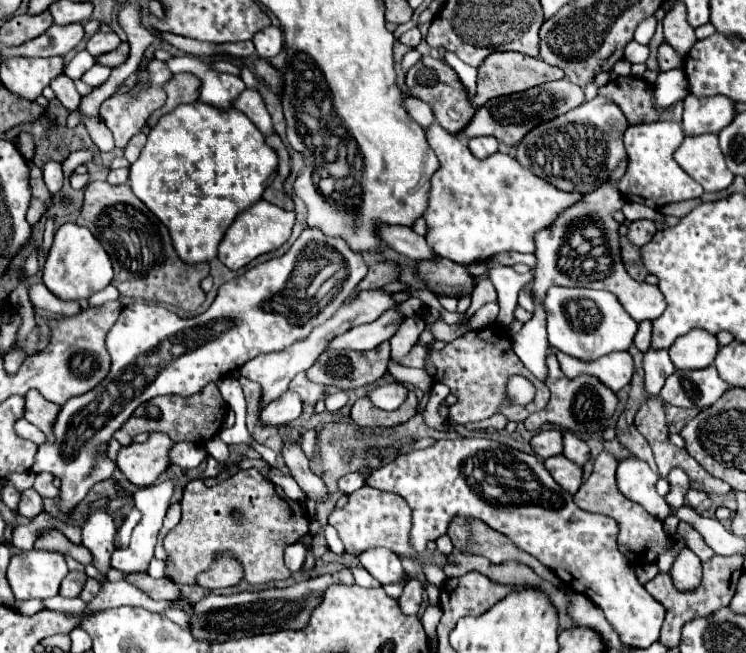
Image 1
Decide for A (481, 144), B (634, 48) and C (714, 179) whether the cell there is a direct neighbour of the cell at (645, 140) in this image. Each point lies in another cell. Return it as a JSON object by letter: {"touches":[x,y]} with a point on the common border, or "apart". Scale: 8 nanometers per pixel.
{"A":"apart","B":"apart","C":{"touches":[683,169]}}

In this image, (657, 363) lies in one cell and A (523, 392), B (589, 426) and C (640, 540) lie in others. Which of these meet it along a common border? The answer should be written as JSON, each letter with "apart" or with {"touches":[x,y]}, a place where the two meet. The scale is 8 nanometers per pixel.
{"A":"apart","B":"apart","C":"apart"}

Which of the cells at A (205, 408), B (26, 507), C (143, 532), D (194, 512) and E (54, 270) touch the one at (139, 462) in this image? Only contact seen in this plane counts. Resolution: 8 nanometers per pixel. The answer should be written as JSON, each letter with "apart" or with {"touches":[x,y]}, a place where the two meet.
{"A":{"touches":[164,433]},"B":"apart","C":{"touches":[148,484]},"D":"apart","E":"apart"}

